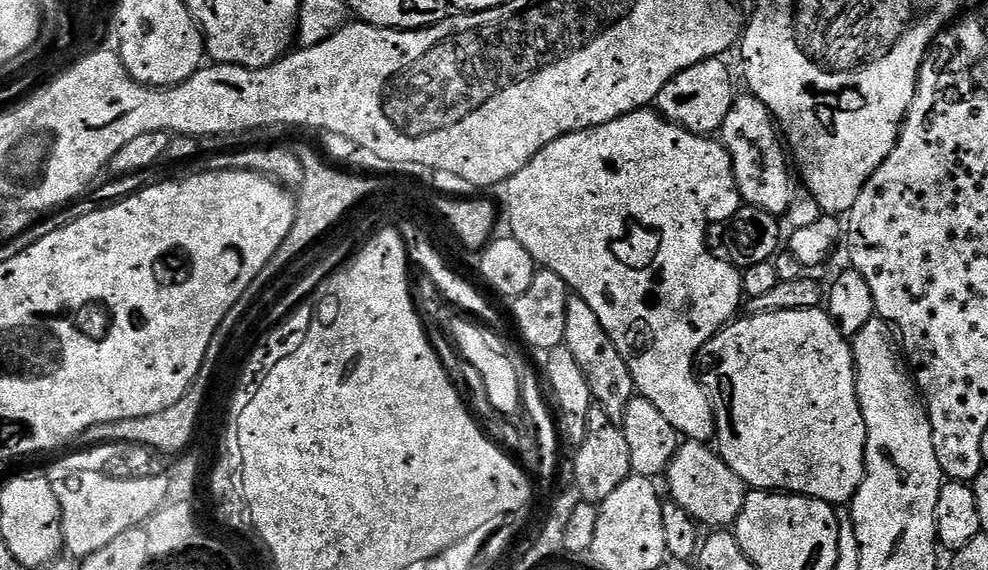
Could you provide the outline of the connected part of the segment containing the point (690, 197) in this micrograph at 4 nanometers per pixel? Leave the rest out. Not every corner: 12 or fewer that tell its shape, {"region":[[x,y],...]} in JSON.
{"region":[[651,107],[508,177],[511,235],[711,441],[730,154]]}

